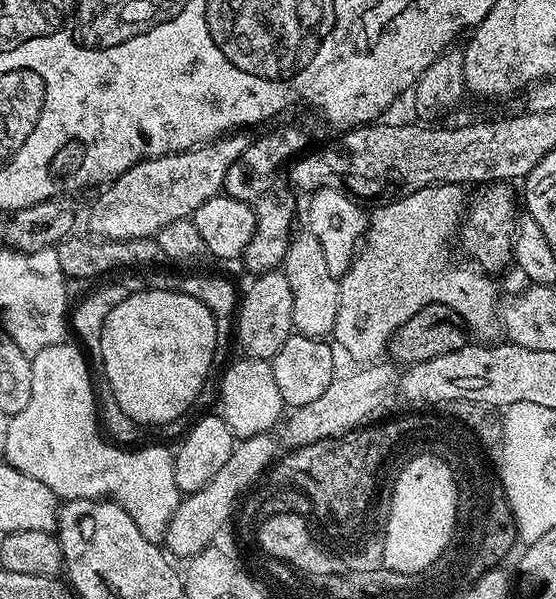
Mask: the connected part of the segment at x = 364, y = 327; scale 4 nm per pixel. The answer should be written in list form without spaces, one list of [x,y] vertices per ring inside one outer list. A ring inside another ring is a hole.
[[[431,185],[430,187],[422,187],[422,191],[414,191],[410,195],[406,195],[405,197],[399,197],[397,201],[390,201],[384,204],[381,204],[379,207],[373,208],[376,209],[374,211],[371,210],[370,216],[368,217],[368,230],[363,236],[362,244],[359,246],[359,250],[356,253],[355,257],[352,260],[352,265],[349,267],[347,272],[343,275],[343,277],[339,278],[340,282],[340,302],[338,303],[338,319],[336,320],[336,328],[334,330],[334,338],[336,337],[335,344],[339,346],[341,345],[342,348],[345,349],[346,352],[349,353],[350,356],[353,357],[354,360],[360,361],[356,363],[372,363],[377,360],[376,357],[379,355],[379,353],[383,354],[385,350],[388,348],[388,340],[392,338],[394,335],[394,331],[398,331],[398,327],[402,327],[402,323],[406,323],[406,319],[410,319],[410,315],[418,315],[418,311],[422,311],[422,307],[426,307],[427,305],[438,305],[442,303],[446,307],[450,307],[454,311],[458,311],[460,309],[498,309],[498,299],[496,299],[496,285],[491,276],[487,272],[481,271],[479,268],[471,267],[472,269],[467,269],[464,265],[455,265],[454,262],[452,262],[452,241],[454,245],[454,238],[457,236],[458,230],[462,224],[462,218],[466,212],[466,196],[464,197],[465,190],[461,188],[459,185]]]

